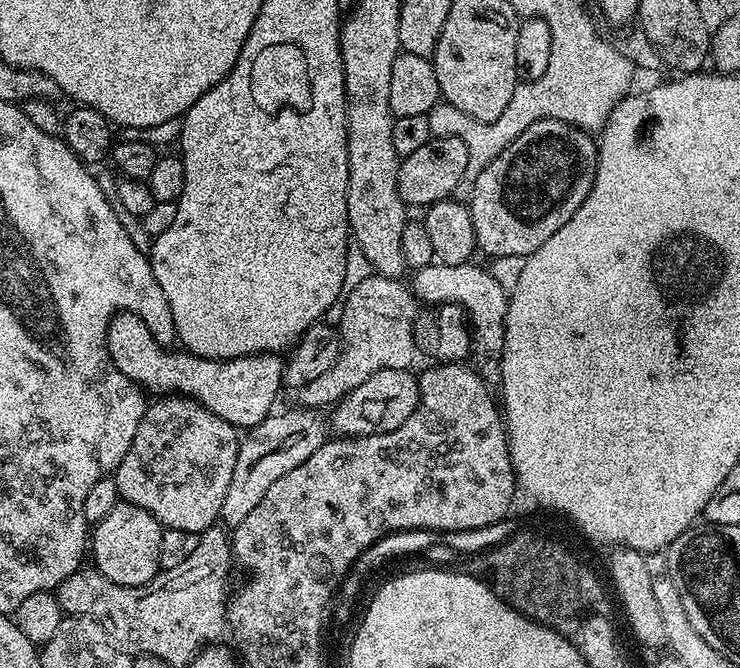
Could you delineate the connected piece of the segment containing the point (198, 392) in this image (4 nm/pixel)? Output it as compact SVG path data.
M118 312L113 316L112 321L108 324L107 345L114 366L118 366L118 370L122 370L122 374L126 374L126 378L130 378L135 384L140 385L145 393L190 396L214 414L218 414L218 418L230 422L237 430L247 430L258 426L258 422L271 416L277 407L276 395L279 394L280 388L282 389L284 384L285 361L279 355L261 352L259 356L239 356L233 360L207 360L201 356L193 356L187 350L172 352L176 350L169 350L167 347L161 346L152 337L150 325L133 312Z

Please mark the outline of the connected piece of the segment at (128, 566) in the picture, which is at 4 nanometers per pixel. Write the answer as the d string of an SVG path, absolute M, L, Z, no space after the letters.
M119 503L102 518L90 532L90 560L93 560L95 571L102 573L110 582L118 582L124 588L137 588L150 583L161 571L158 562L158 546L162 546L162 534L164 528L146 510L142 510L133 504Z

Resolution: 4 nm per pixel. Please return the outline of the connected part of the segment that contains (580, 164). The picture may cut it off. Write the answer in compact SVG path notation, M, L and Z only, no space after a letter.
M539 120L490 166L486 166L471 181L472 200L467 201L474 222L477 249L488 258L502 255L522 255L527 257L546 238L551 238L557 230L562 230L574 210L586 202L596 177L598 144L591 131L575 128L561 120Z

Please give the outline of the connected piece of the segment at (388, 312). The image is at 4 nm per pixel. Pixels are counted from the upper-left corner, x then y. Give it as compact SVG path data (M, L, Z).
M379 274L367 276L358 282L358 286L347 289L343 304L338 323L341 343L338 358L326 374L295 389L297 405L317 410L324 410L324 407L327 409L350 394L354 386L362 386L370 374L378 374L378 370L408 370L413 367L412 359L417 359L412 331L418 315L418 301L403 279Z

